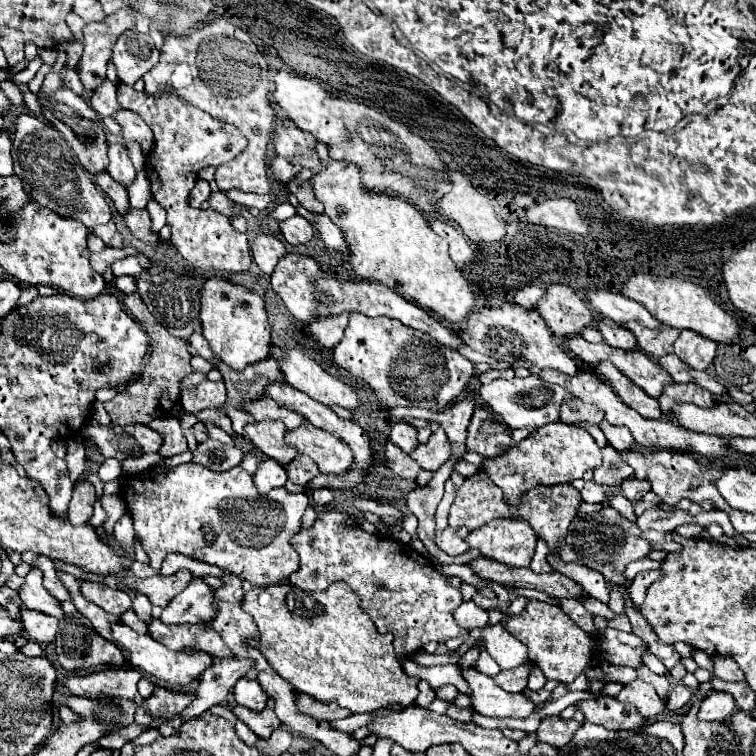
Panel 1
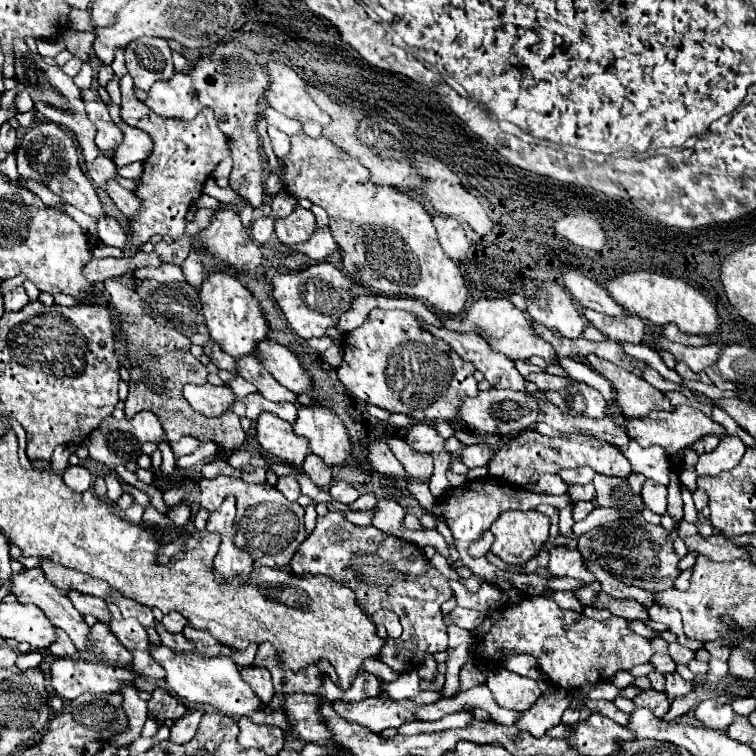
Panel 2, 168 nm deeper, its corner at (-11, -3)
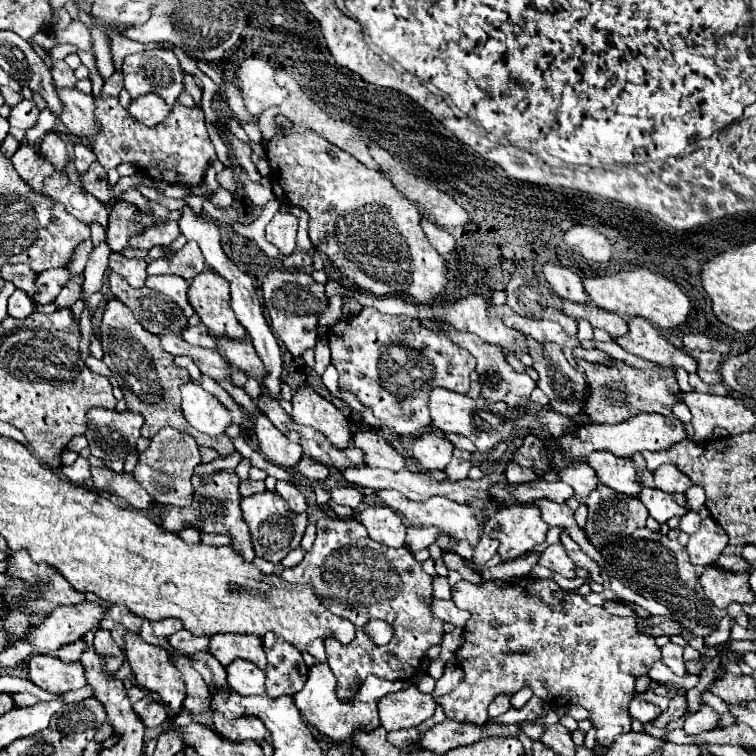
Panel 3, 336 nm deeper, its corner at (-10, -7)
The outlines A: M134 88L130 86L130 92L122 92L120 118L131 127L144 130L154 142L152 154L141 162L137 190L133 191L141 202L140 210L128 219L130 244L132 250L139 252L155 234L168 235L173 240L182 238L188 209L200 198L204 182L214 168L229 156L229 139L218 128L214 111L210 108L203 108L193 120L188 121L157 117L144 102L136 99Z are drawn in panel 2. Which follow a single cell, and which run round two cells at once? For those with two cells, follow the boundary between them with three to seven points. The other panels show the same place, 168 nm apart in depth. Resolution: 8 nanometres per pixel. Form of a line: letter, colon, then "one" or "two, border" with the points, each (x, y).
A: one

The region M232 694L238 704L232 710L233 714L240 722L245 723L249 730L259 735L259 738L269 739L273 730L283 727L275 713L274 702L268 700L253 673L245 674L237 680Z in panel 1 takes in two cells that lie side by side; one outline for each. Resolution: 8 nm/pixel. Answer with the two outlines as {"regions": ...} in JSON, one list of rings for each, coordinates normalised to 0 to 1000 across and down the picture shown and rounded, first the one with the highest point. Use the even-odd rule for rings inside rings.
{"regions":[[[[335,890],[324,892],[323,896],[313,899],[308,914],[311,929],[331,940],[349,940],[354,929],[354,922],[343,907],[340,897]]],[[[354,926],[349,940],[331,940],[327,935],[312,933],[307,939],[317,955],[324,956],[329,966],[343,972],[345,978],[356,978],[361,966],[373,963],[373,956],[362,939],[362,929]]]]}

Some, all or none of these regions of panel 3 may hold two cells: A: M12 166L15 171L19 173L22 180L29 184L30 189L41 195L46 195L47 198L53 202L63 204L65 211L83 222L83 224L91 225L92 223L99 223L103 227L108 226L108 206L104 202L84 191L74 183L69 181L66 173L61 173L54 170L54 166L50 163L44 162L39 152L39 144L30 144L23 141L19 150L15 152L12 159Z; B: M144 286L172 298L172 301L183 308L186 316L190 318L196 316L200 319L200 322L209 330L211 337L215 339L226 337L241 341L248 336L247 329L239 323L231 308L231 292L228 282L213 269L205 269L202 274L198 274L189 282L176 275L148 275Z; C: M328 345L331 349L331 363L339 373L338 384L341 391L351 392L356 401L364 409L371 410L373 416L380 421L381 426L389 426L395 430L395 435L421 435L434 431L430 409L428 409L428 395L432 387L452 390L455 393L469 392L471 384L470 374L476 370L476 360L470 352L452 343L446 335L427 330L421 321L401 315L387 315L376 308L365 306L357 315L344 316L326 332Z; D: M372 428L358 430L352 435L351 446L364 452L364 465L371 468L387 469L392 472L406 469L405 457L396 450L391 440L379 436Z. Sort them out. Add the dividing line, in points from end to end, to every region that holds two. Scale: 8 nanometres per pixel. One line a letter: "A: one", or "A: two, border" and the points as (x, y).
A: one
B: two, border (189, 282), (187, 289), (188, 302), (195, 315)
C: one
D: one

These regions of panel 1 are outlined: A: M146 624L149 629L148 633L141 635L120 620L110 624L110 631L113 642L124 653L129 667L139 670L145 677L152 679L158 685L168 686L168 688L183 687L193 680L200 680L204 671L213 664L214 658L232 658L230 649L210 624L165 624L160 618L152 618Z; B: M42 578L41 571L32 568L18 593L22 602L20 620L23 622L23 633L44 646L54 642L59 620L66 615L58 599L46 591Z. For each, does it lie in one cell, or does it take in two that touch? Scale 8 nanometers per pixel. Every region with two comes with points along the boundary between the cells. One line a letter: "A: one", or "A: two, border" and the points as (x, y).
A: two, border (148, 633), (154, 640), (168, 648), (191, 647), (210, 654), (213, 658)
B: two, border (22, 606), (40, 610), (54, 616), (58, 620)

